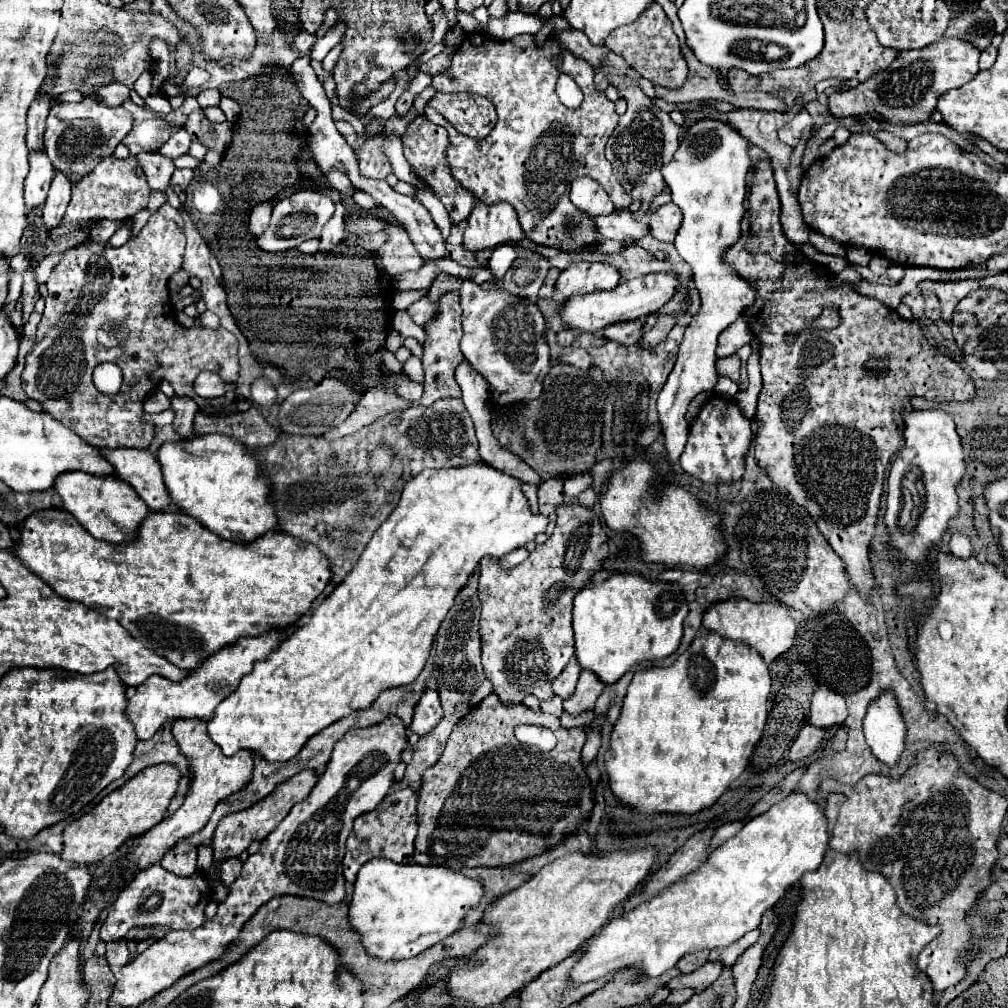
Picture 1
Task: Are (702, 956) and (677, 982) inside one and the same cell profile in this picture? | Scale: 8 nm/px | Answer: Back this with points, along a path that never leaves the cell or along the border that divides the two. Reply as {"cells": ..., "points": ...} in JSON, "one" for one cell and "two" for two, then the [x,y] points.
{"cells":"two","points":[[682,974],[692,973],[692,971],[699,969],[700,967],[702,967],[702,965],[704,965],[704,963],[707,963],[709,960]]}

